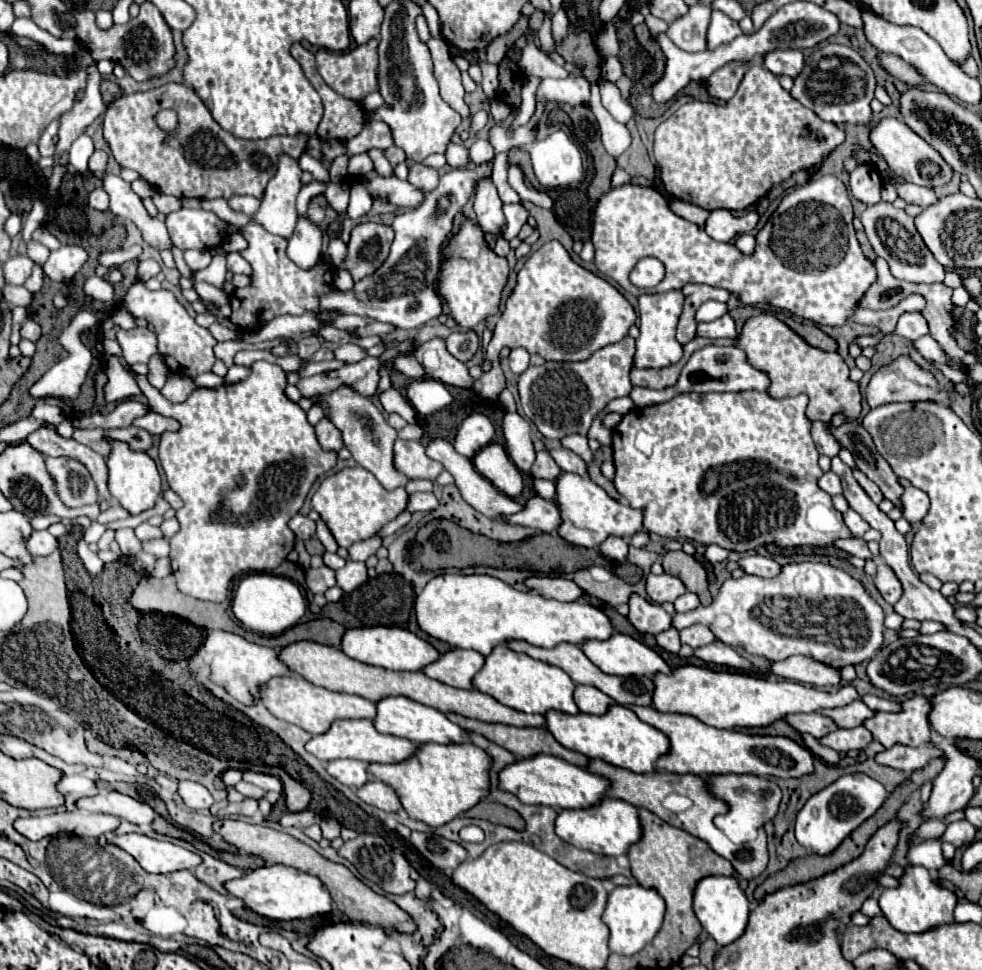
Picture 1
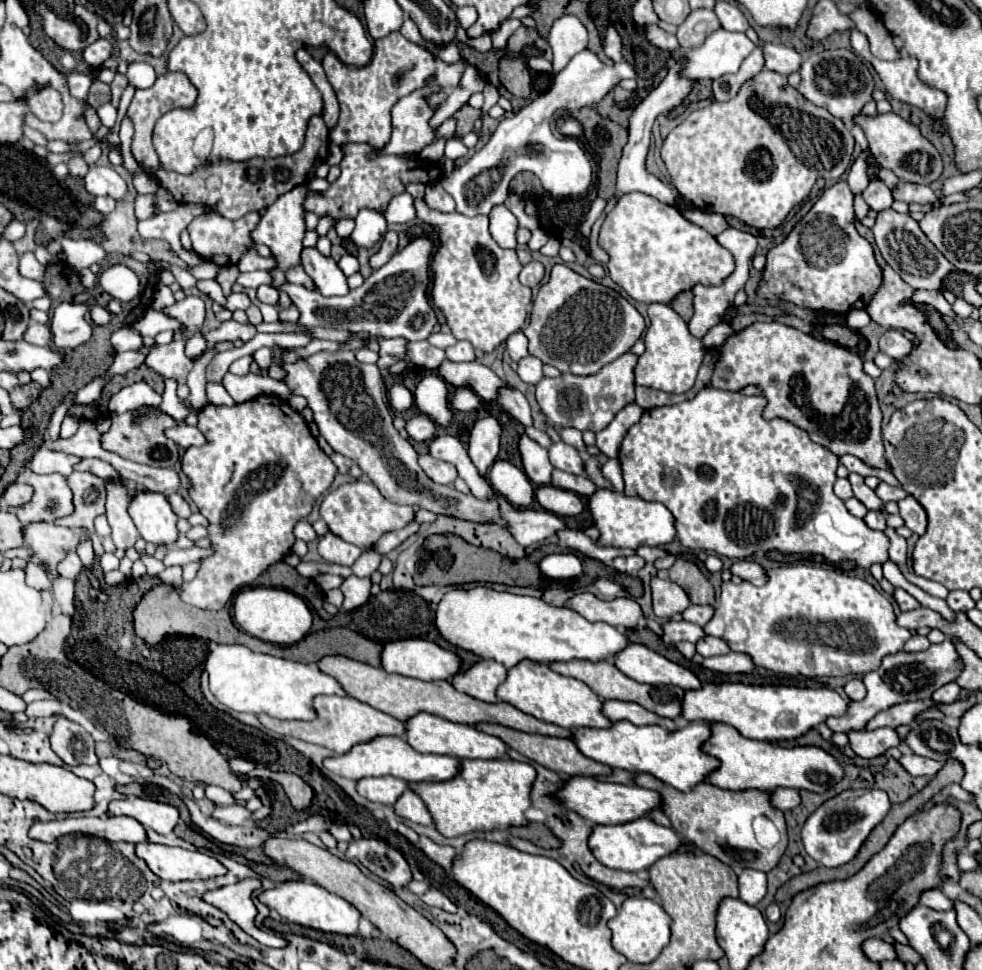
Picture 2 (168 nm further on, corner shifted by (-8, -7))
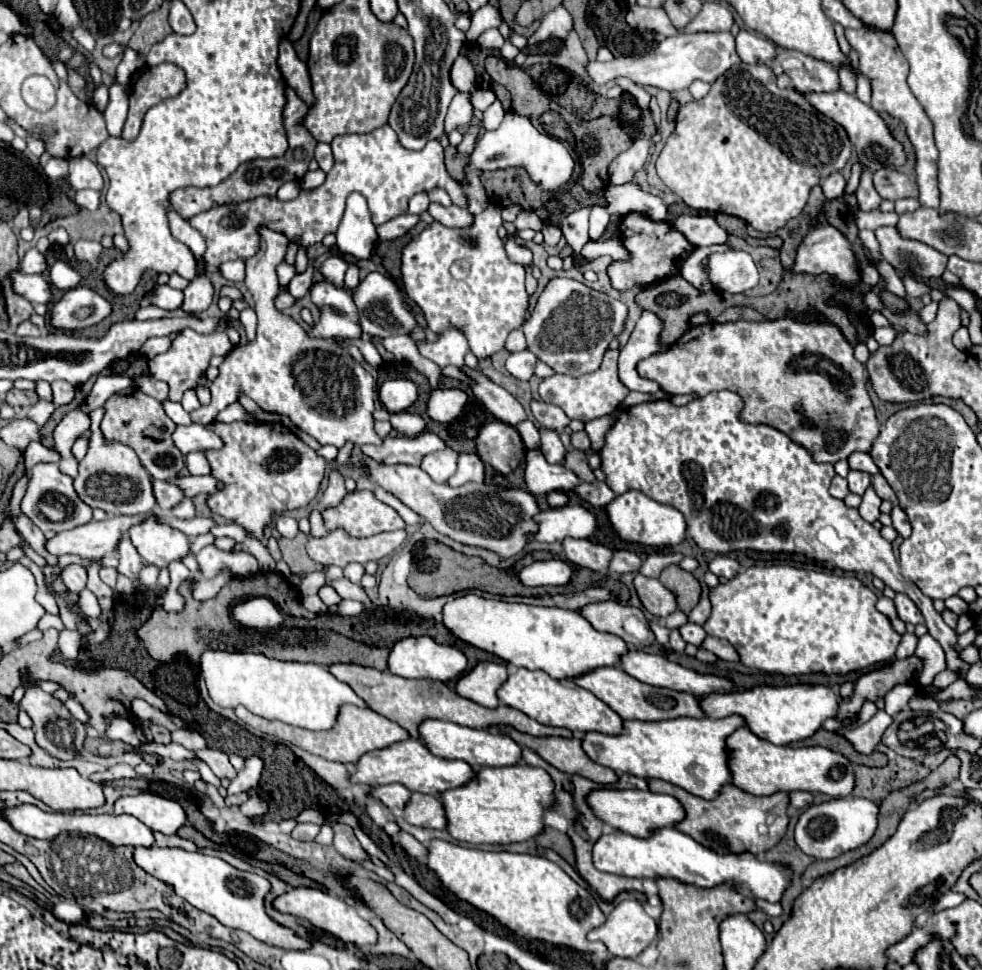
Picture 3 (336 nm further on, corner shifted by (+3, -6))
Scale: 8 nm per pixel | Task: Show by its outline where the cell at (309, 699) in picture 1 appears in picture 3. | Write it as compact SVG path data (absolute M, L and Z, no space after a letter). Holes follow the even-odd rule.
M342 705L336 717L336 723L330 731L308 731L308 729L300 729L300 727L292 727L292 725L284 725L280 721L268 721L262 719L258 715L252 715L248 709L244 707L236 707L236 715L250 727L268 733L268 735L276 735L286 743L292 743L296 747L302 747L308 753L320 755L324 759L330 761L338 761L338 763L356 763L360 755L374 751L374 749L382 749L388 747L396 741L404 741L408 739L408 731L404 731L400 725L396 725L394 721L386 719L384 715L372 711L370 707L356 707L356 705Z

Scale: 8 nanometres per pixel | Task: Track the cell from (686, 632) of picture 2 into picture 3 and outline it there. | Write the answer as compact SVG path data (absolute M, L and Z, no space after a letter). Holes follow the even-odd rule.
M686 623L686 625L682 625L680 629L680 635L682 635L682 639L686 641L686 643L692 643L692 645L700 645L702 643L702 639L706 637L706 631L700 627L700 625L696 625L696 623Z

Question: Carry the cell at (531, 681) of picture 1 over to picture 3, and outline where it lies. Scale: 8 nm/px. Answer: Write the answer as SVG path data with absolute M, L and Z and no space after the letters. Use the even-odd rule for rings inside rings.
M524 667L512 669L508 679L498 689L498 699L502 705L514 707L528 717L540 721L542 725L552 727L566 727L574 733L586 733L586 731L598 731L606 735L616 735L622 729L622 719L606 705L602 703L594 693L578 687L570 679L552 679L544 671L528 671Z

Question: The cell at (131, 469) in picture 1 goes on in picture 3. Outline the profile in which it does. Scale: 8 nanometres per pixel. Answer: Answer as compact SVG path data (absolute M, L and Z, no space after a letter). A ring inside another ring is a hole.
M148 515L142 523L130 527L130 539L144 561L150 565L166 567L170 561L184 557L188 549L188 537L166 523L160 523L156 515Z

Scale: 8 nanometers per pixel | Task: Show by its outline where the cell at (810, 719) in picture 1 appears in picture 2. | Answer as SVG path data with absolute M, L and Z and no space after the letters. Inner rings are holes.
M947 638L941 644L931 644L929 650L925 652L917 652L917 654L909 654L909 652L897 652L891 654L887 658L883 658L881 666L877 670L871 670L867 674L863 674L863 684L867 688L867 696L859 702L849 702L849 710L847 714L839 716L839 718L829 718L825 724L833 730L833 732L851 732L851 730L861 730L865 728L865 724L881 710L887 710L893 704L899 702L907 702L907 700L923 700L929 698L937 688L941 688L947 682L953 682L963 670L963 662L953 646L953 642ZM899 674L905 676L905 680L899 682Z

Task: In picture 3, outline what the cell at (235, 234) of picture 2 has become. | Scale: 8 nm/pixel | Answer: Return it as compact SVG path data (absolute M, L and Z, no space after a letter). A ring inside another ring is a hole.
M384 125L364 135L340 135L330 145L334 155L334 167L328 171L326 181L320 187L302 191L292 201L278 201L276 197L258 197L236 205L212 207L204 213L194 215L190 219L190 225L198 229L206 239L204 261L208 265L220 265L232 259L250 259L260 247L256 233L258 225L268 225L270 229L282 231L290 241L294 237L300 237L298 243L310 247L322 241L326 233L336 233L344 215L346 197L352 191L358 191L366 197L374 225L382 225L406 213L408 199L412 195L430 191L434 187L446 189L454 205L466 207L460 183L446 173L444 149L436 139L428 141L426 147L420 151L408 151L398 143L398 137L392 127Z

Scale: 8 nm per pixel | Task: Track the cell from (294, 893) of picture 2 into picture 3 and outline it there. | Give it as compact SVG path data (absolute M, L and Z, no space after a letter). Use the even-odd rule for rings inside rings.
M292 887L292 889L288 889L286 893L282 893L280 897L276 897L276 899L272 901L272 907L274 907L276 911L280 911L280 913L290 913L290 915L294 915L294 917L298 917L298 919L304 919L304 921L308 921L312 927L322 929L322 931L326 931L326 933L332 933L334 937L338 937L338 939L342 939L342 941L346 941L346 943L360 945L360 947L368 947L368 945L376 943L376 937L378 937L376 931L374 931L374 927L372 927L368 921L364 921L352 905L348 905L348 903L342 901L340 897L330 895L330 893L326 893L326 891L320 891L320 889Z

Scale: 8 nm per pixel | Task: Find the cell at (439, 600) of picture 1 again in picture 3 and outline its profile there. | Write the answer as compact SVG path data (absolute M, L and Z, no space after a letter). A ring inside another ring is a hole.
M474 593L448 601L442 609L442 623L460 641L492 653L514 667L542 669L554 679L572 679L590 669L616 665L620 655L628 651L620 637L596 631L578 611L506 603L502 599L484 599Z

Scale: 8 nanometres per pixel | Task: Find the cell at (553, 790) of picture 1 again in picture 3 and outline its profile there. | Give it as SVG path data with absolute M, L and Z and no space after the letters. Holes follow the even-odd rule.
M592 789L586 795L586 803L592 813L606 825L612 825L618 831L630 833L634 837L648 837L650 829L672 827L684 819L684 809L672 795L640 791L640 789Z

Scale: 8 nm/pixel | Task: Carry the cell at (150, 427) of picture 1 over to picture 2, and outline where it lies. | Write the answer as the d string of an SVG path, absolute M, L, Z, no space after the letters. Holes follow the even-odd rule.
M179 424L175 428L165 430L167 438L171 438L175 444L179 444L181 448L191 448L191 446L203 446L203 442L207 442L201 434L201 430L197 426L189 426L189 424Z

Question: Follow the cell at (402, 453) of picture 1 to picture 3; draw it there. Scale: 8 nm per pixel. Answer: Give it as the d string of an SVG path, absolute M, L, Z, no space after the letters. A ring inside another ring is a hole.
M452 449L430 453L422 459L420 469L426 471L436 483L446 483L448 477L456 471L456 457L458 453Z

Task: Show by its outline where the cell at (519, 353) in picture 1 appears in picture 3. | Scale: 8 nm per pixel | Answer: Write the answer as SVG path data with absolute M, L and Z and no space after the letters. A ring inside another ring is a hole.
M526 349L520 353L512 353L506 359L506 369L512 377L520 379L520 381L528 381L534 375L534 365L536 365L536 357Z

